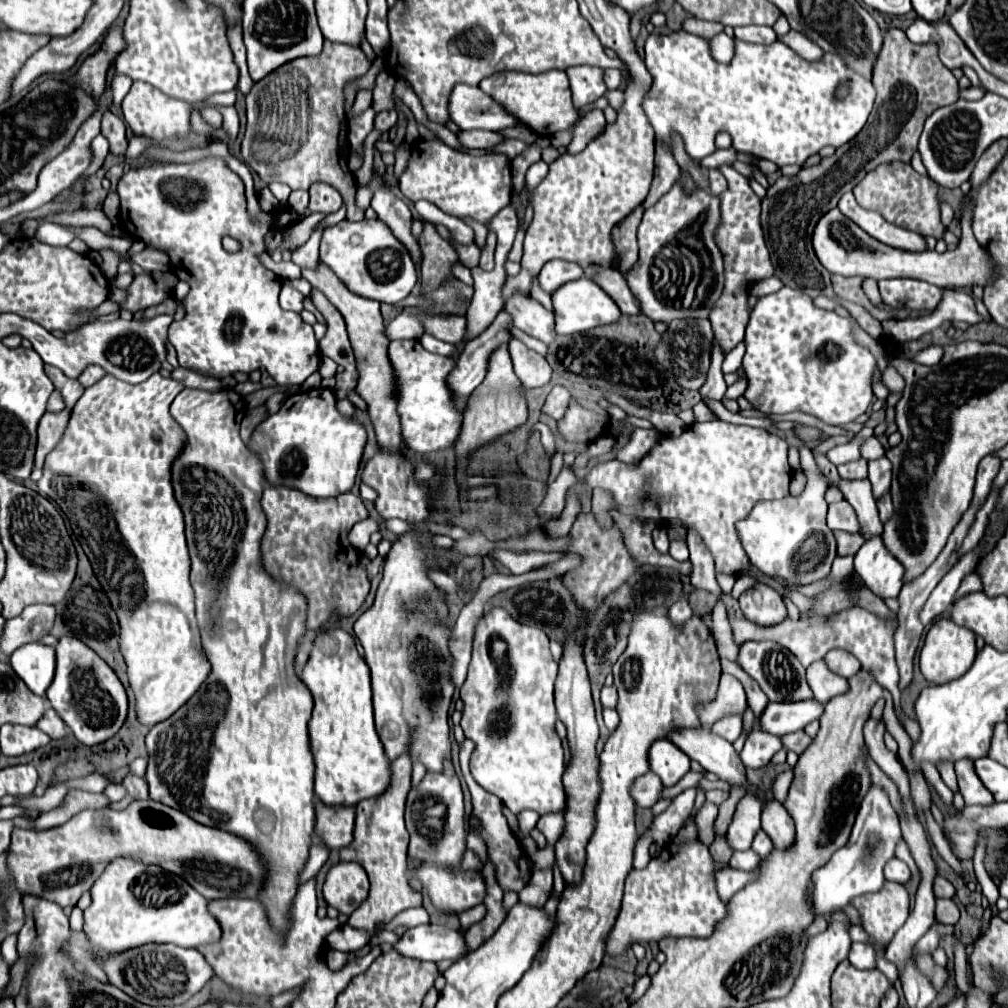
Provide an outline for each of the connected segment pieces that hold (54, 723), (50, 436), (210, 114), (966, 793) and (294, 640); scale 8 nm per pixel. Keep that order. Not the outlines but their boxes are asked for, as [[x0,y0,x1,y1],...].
[[37,708,67,740],[31,412,71,480],[201,108,223,128],[955,762,995,806],[145,388,315,934]]

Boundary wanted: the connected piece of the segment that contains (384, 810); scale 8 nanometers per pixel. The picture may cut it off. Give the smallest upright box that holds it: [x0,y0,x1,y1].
[339,756,421,934]

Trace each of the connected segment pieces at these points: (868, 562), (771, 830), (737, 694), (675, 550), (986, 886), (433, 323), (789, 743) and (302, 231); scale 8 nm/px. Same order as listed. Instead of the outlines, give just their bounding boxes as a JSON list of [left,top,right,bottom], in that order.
[[855,536,903,598],[761,800,795,850],[699,674,747,724],[669,542,689,562],[973,838,1000,907],[425,314,467,344],[781,730,811,754],[271,214,325,262]]

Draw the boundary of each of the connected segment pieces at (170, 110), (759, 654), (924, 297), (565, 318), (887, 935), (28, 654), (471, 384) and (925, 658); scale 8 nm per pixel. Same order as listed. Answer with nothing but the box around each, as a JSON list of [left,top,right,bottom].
[[121,82,191,140],[739,642,813,702],[879,278,941,310],[553,278,621,334],[853,882,909,944],[9,642,55,696],[449,310,511,402],[919,618,977,684]]

